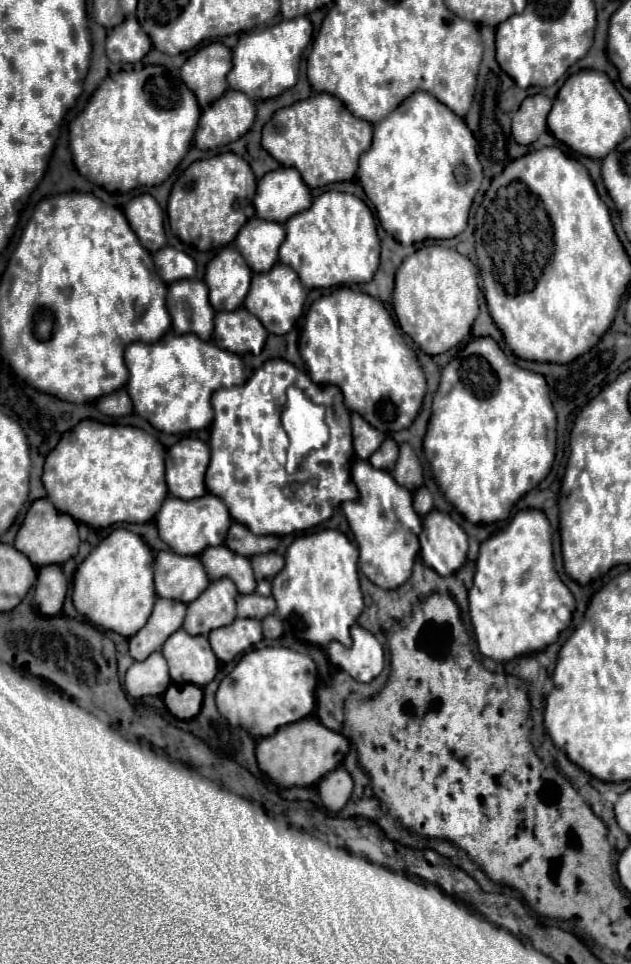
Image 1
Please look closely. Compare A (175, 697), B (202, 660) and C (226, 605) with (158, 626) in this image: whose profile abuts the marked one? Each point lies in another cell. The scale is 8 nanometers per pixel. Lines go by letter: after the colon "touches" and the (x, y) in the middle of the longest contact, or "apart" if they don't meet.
A: apart
B: touches (169, 636)
C: touches (184, 615)

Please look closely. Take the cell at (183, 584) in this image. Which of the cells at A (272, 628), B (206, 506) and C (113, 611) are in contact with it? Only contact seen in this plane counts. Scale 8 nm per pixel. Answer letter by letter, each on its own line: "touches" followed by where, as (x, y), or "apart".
A: apart
B: touches (183, 554)
C: touches (153, 575)

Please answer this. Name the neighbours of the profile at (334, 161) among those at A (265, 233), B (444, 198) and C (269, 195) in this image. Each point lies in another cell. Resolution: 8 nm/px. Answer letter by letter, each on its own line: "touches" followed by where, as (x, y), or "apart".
A: apart
B: touches (363, 152)
C: touches (299, 175)

